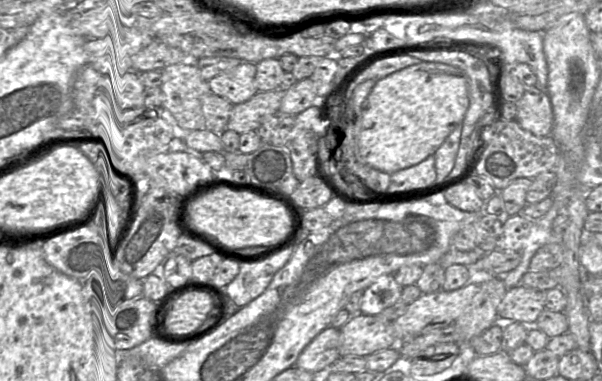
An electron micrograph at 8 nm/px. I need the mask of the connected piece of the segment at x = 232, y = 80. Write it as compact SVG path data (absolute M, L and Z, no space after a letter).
M241 62L232 70L210 79L208 86L213 94L237 105L248 101L259 92L255 75L256 64Z

